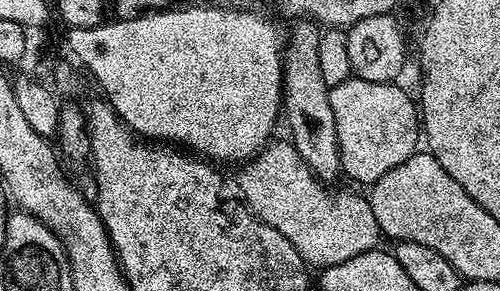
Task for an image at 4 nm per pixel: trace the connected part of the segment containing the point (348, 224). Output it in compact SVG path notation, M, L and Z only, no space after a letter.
M290 141L275 142L268 142L255 158L242 164L237 187L247 208L277 229L311 269L341 265L341 261L376 250L380 246L381 232L370 202L364 196L362 199L347 191L331 191L335 189L311 172Z

